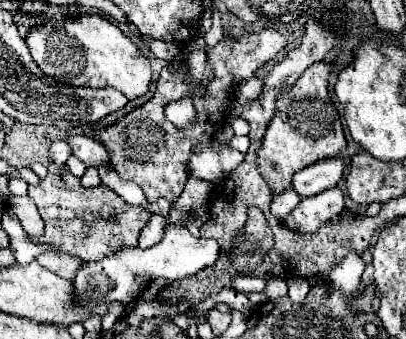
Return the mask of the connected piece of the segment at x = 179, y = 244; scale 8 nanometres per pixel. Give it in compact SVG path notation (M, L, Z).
M169 224L165 226L163 240L147 250L139 248L123 248L99 262L89 262L83 264L77 272L77 278L73 280L75 294L83 298L83 302L111 302L111 300L121 300L131 304L137 294L141 280L149 278L169 278L169 280L179 280L197 274L203 268L213 266L219 260L219 244L215 240L201 240L191 236L191 232L185 226L175 226Z

